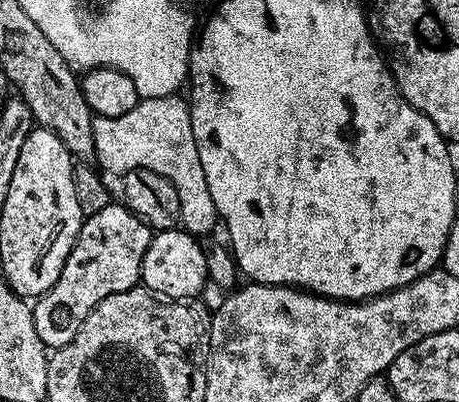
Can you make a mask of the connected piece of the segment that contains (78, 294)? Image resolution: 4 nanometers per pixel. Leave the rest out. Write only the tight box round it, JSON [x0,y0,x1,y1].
[31,203,153,351]

